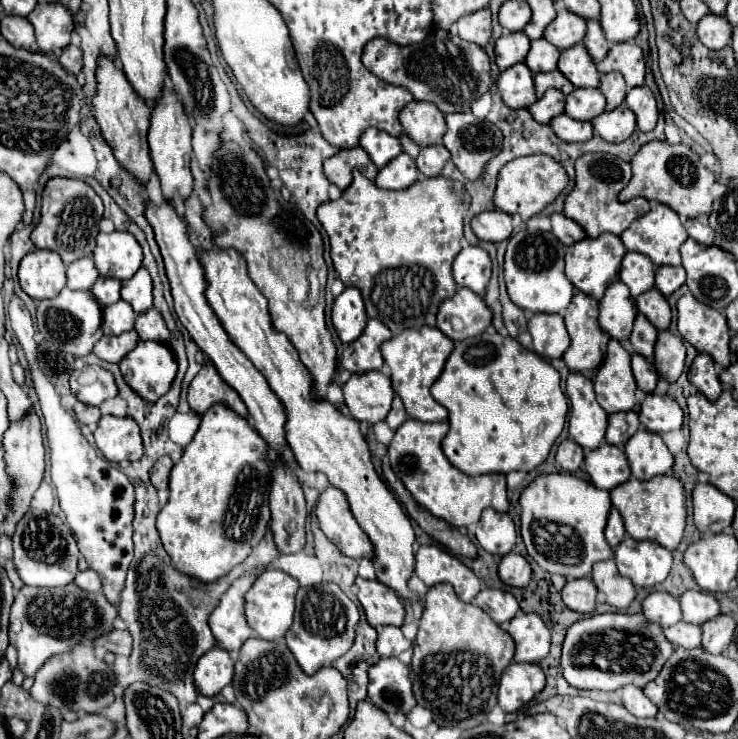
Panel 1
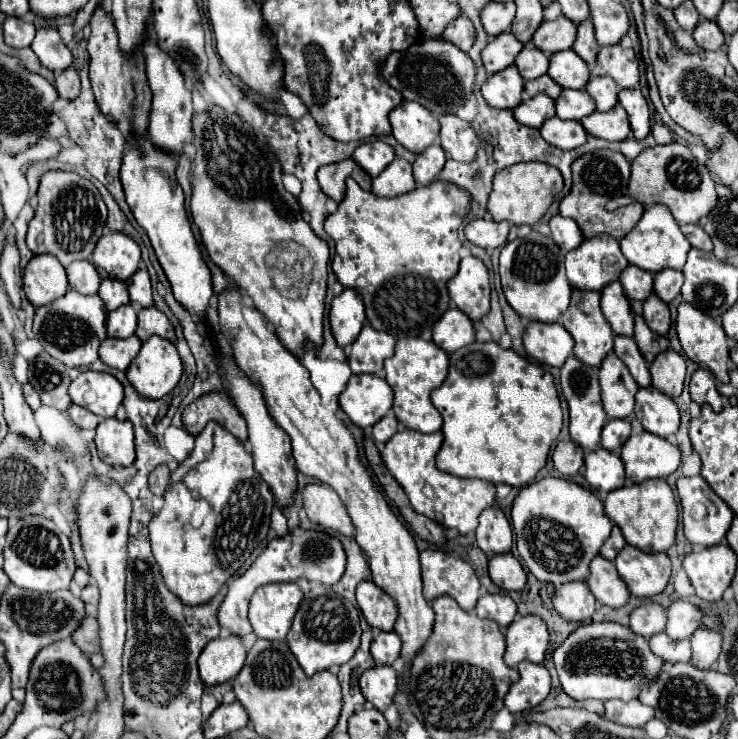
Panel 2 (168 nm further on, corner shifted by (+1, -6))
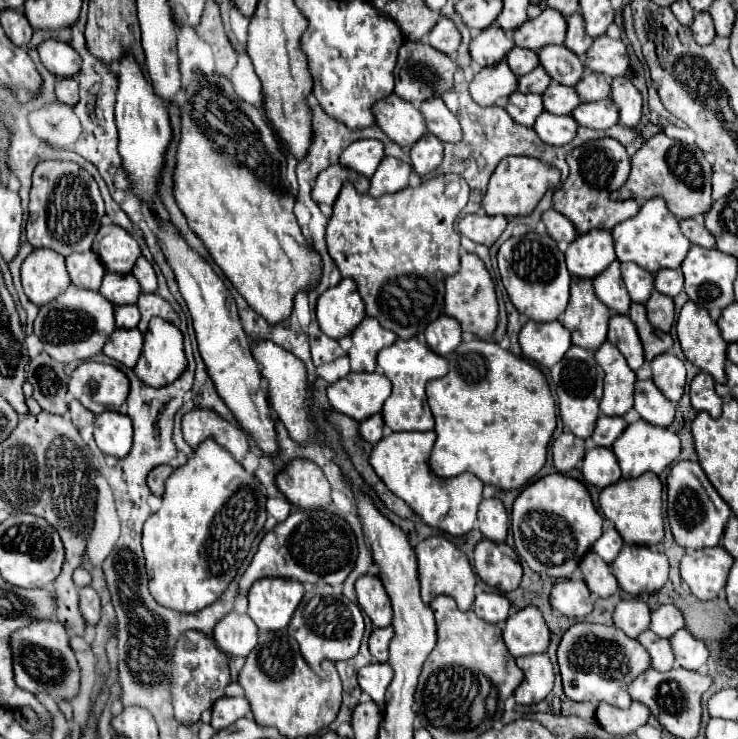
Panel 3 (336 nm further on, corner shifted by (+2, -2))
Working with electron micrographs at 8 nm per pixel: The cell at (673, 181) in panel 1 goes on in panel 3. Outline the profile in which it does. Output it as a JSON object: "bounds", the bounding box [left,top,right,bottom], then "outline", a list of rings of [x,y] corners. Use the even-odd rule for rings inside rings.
{"bounds":[611,132,713,220],"outline":[[[663,132],[649,138],[641,150],[631,156],[631,174],[627,182],[611,194],[613,200],[627,200],[633,198],[637,202],[645,202],[649,198],[663,198],[669,212],[683,220],[683,218],[695,218],[699,214],[705,214],[713,200],[711,200],[711,164],[705,160],[705,154],[697,146],[683,144],[681,140],[673,140],[665,136]]]}

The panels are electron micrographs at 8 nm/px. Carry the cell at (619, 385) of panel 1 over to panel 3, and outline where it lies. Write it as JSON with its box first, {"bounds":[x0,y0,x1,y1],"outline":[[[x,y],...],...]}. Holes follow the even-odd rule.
{"bounds":[595,342,635,412],"outline":[[[603,342],[595,350],[595,360],[605,372],[605,392],[601,398],[601,412],[629,412],[633,408],[635,372],[627,366],[625,356],[613,344]]]}

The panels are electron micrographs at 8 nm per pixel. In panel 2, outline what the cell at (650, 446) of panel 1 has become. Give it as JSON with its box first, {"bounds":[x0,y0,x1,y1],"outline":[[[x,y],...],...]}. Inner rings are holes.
{"bounds":[620,432,680,484],"outline":[[[650,432],[632,434],[622,446],[620,458],[626,466],[626,482],[640,484],[648,478],[668,478],[680,466],[680,450]]]}

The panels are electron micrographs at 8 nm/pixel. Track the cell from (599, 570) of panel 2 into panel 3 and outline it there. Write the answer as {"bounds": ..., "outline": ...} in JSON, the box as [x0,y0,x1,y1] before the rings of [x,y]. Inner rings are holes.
{"bounds":[581,552,617,598],"outline":[[[587,552],[585,558],[581,560],[581,572],[583,572],[583,580],[587,584],[587,588],[599,596],[599,598],[609,598],[617,588],[617,580],[611,574],[611,568],[595,554],[595,552]]]}

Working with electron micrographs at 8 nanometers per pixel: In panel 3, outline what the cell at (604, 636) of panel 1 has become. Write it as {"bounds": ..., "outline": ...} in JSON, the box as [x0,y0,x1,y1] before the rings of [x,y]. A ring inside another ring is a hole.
{"bounds":[559,622,649,708],"outline":[[[577,622],[573,624],[559,644],[559,670],[563,678],[565,696],[573,702],[609,702],[617,708],[629,708],[631,700],[627,694],[627,686],[633,678],[645,672],[649,664],[649,654],[637,640],[617,632],[617,628],[603,626],[603,624],[589,624]]]}

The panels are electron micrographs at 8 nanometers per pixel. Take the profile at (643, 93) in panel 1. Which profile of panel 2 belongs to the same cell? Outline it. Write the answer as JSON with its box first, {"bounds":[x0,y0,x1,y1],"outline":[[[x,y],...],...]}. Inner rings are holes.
{"bounds":[618,88,650,140],"outline":[[[638,88],[622,90],[618,94],[618,102],[628,112],[628,120],[630,120],[634,138],[638,138],[638,140],[646,138],[650,134],[650,112],[648,112],[648,102],[642,96],[642,92]]]}

